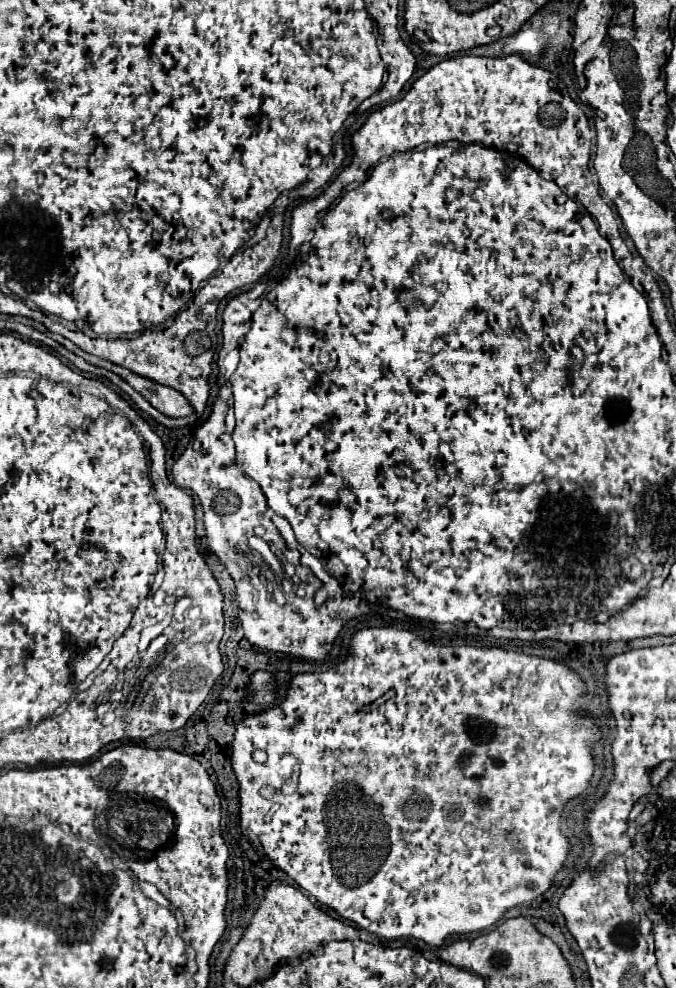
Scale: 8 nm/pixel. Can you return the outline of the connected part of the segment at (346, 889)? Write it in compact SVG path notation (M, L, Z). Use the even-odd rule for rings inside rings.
M392 627L362 629L352 637L350 657L344 663L322 673L300 673L292 677L290 691L282 701L264 713L242 719L236 725L232 767L240 783L242 833L256 851L260 843L260 853L286 871L304 891L368 933L386 939L408 935L430 945L440 945L450 933L467 935L477 932L477 937L486 935L498 927L496 924L500 920L503 923L506 919L520 916L514 913L516 907L536 907L538 901L554 895L552 888L556 871L564 865L570 851L568 839L558 827L558 819L564 803L588 787L594 771L592 743L600 739L596 723L580 715L584 701L578 697L584 695L584 691L584 683L574 671L544 657L502 649L438 647L416 639L408 631ZM256 751L264 751L266 759L256 761ZM510 845L516 853L510 853Z

